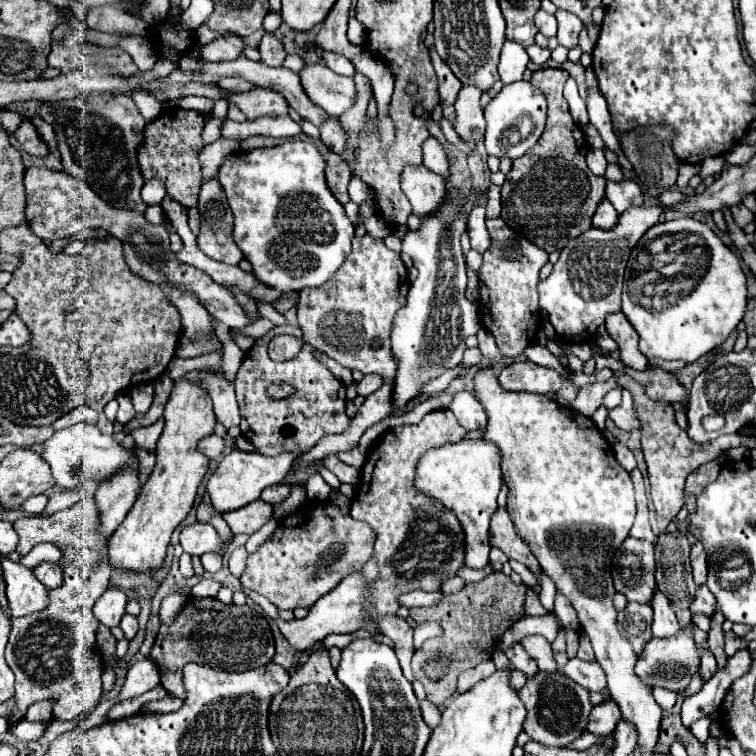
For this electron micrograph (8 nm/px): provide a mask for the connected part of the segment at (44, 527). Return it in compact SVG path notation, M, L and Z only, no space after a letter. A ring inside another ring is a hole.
M83 498L81 502L73 504L71 508L55 512L51 516L31 516L31 518L25 516L25 518L19 518L15 522L15 532L19 534L19 546L17 546L19 554L25 556L39 542L55 542L67 552L69 552L69 548L77 546L77 562L95 564L95 560L99 558L97 538L95 538L99 522L97 522L97 510L95 510L95 500L93 498Z

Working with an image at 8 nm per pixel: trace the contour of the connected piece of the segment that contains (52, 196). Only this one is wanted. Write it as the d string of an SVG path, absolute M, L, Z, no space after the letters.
M31 166L25 172L25 192L27 192L27 210L25 210L27 222L31 222L31 230L43 242L77 234L83 228L105 228L109 230L111 236L123 242L127 264L135 274L143 276L149 282L171 280L177 286L191 290L193 294L197 294L197 298L207 308L207 312L213 314L223 324L227 324L229 328L245 328L253 322L253 318L243 310L243 306L233 298L233 294L227 288L213 282L211 276L207 276L205 272L177 262L175 254L169 248L169 232L163 226L149 224L137 212L109 206L83 180L73 178L63 170L57 172L51 168Z

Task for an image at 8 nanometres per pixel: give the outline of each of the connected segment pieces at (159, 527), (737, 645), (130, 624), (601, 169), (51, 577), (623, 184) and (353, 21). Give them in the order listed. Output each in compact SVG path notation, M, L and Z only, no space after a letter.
M187 378L177 380L163 416L165 428L155 450L157 464L127 518L109 540L109 564L115 568L145 572L161 566L171 542L171 534L189 514L199 484L209 470L209 458L199 452L197 444L201 438L213 434L215 414L209 392L201 386L201 382L191 382Z
M727 632L725 634L725 654L727 656L733 656L737 650L741 650L741 648L745 648L747 644L743 642L743 638L739 638L739 636L735 636L733 632Z
M125 614L123 620L121 620L121 630L125 632L125 638L131 640L131 638L137 634L137 630L139 630L139 622L137 622L137 618L131 616L131 614Z
M591 148L589 154L587 154L587 166L593 174L597 176L605 176L605 168L607 168L607 160L603 156L603 150L601 148Z
M41 562L33 572L39 578L39 582L43 582L49 590L61 586L61 582L63 582L63 570L55 562Z
M623 178L621 182L607 180L605 196L615 206L617 212L625 212L631 206L641 206L643 204L643 192L633 178Z
M349 18L349 30L347 36L353 44L363 46L365 44L365 28L361 26L361 22L357 22L357 18Z

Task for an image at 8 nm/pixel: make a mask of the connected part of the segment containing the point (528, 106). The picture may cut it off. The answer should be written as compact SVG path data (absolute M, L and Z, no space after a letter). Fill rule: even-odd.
M515 82L509 86L503 86L503 90L485 106L485 120L487 120L487 130L485 130L485 148L489 156L497 156L497 158L519 158L523 156L543 134L545 128L545 96L533 88L529 82ZM525 124L529 124L527 128ZM509 130L531 130L527 136L521 136L521 140L517 144L509 144L505 138L505 134Z

